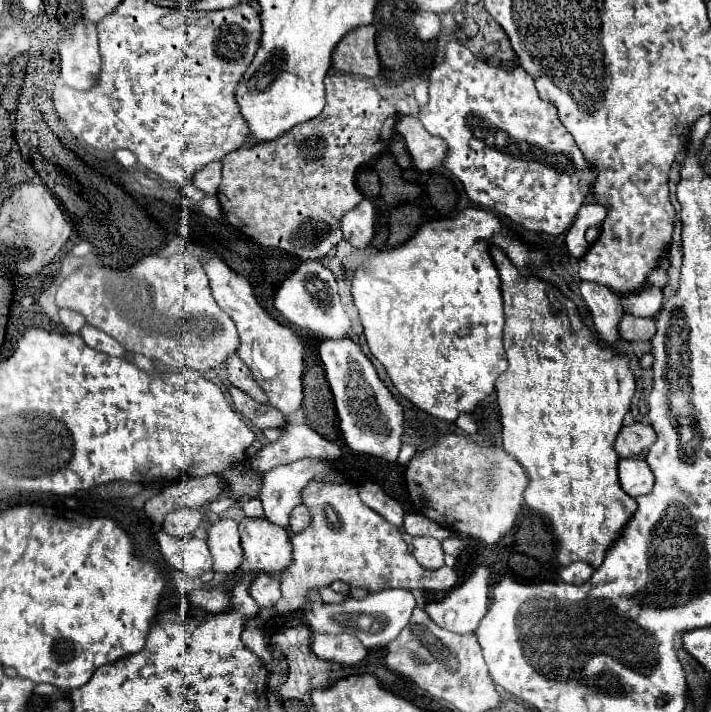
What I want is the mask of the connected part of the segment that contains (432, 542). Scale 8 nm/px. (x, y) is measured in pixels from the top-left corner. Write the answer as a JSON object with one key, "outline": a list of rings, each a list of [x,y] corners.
{"outline":[[[413,537],[413,555],[427,569],[439,569],[445,565],[443,563],[445,553],[441,549],[441,541],[433,537]]]}

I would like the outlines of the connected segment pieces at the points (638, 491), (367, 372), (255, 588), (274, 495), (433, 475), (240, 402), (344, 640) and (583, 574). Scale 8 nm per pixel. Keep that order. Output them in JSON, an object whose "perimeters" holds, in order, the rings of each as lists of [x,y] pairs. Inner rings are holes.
{"perimeters":[[[[633,457],[633,461],[631,459],[619,461],[619,481],[627,495],[639,497],[651,493],[655,477],[647,461],[643,461],[643,457]]],[[[351,339],[323,341],[319,345],[319,357],[325,365],[325,377],[331,391],[347,391],[347,397],[353,397],[353,409],[357,409],[357,437],[345,435],[345,445],[353,453],[365,453],[389,463],[397,463],[401,451],[401,437],[405,433],[405,417],[399,401],[379,379],[375,365],[363,353],[361,345]]],[[[271,575],[257,576],[255,583],[249,587],[248,591],[261,609],[263,607],[273,607],[279,601],[279,597],[281,597],[279,581],[271,577]]],[[[299,459],[289,465],[279,465],[263,475],[259,499],[263,501],[265,517],[277,525],[289,525],[291,511],[303,503],[301,489],[317,477],[331,473],[331,465],[323,459]]],[[[445,435],[435,447],[425,449],[411,459],[405,471],[405,481],[411,501],[423,511],[425,517],[447,529],[453,529],[457,535],[469,535],[473,539],[481,539],[487,545],[495,545],[513,527],[513,521],[523,507],[521,491],[525,491],[527,475],[523,467],[503,449],[481,447],[463,435]]],[[[229,387],[229,395],[233,399],[233,405],[239,413],[243,413],[257,429],[279,429],[285,419],[283,419],[283,413],[279,413],[279,409],[275,409],[273,405],[265,405],[265,403],[259,403],[255,401],[251,395],[243,393],[241,389],[237,387]]],[[[349,633],[313,637],[313,653],[323,661],[335,661],[341,665],[357,665],[367,655],[359,639]]],[[[577,561],[577,563],[571,563],[567,567],[561,567],[559,569],[559,575],[565,583],[573,583],[573,585],[583,585],[585,581],[591,579],[593,575],[593,567],[583,563],[583,561]]]]}

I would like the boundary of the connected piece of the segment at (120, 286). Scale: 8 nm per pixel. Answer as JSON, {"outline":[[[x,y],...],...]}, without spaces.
{"outline":[[[189,251],[171,257],[147,255],[131,269],[105,269],[87,265],[79,267],[59,287],[57,305],[79,311],[87,323],[111,335],[127,351],[143,353],[152,360],[158,371],[173,371],[181,367],[189,367],[193,371],[209,371],[223,365],[225,359],[239,347],[235,323],[215,303],[205,269],[201,261]]]}

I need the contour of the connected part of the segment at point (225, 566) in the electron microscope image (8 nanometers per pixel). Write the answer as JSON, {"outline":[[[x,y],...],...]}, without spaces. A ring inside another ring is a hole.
{"outline":[[[221,519],[209,527],[209,551],[213,555],[213,571],[231,577],[241,571],[243,549],[233,519]]]}

